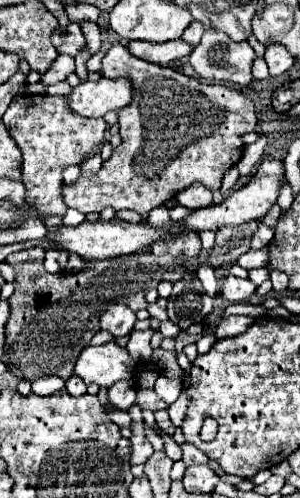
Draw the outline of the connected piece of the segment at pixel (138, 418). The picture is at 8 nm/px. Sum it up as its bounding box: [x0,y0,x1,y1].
[128,405,154,465]

